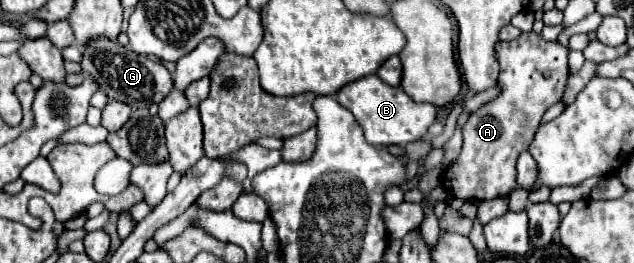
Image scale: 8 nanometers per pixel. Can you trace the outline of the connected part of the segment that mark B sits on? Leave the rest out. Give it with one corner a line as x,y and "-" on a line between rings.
376,74
364,76
350,86
344,86
336,94
336,98
344,108
354,114
358,124
364,128
364,136
370,144
404,146
408,142
416,142
428,134
428,128
436,120
436,106
414,102
412,98
408,98
408,94
404,94
402,88
388,86

